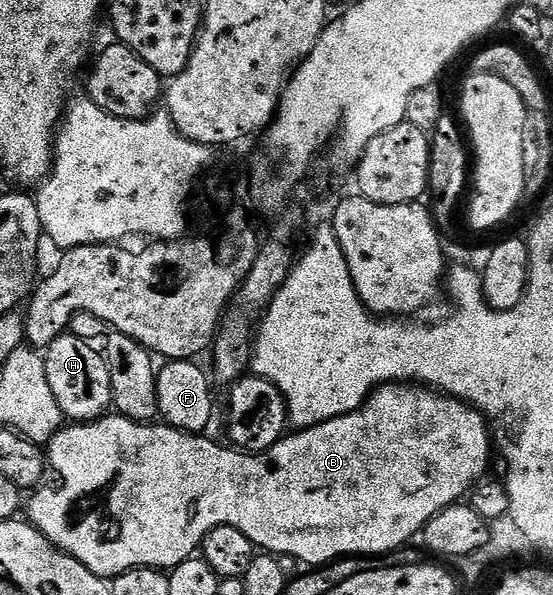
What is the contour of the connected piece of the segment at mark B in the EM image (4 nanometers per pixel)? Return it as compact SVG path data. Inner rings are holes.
M393 383L390 385L382 385L377 388L376 392L364 402L364 406L360 409L355 409L353 413L344 413L341 417L335 417L330 419L326 423L318 423L314 427L309 429L302 429L299 431L289 432L287 435L281 437L280 442L274 447L270 447L264 453L246 453L235 447L229 447L227 444L219 445L216 441L211 441L208 435L201 435L199 433L184 433L181 429L173 429L171 425L163 423L145 423L143 421L132 421L129 417L121 417L119 415L105 415L100 418L99 421L85 421L83 423L72 423L67 427L60 430L55 437L52 438L50 444L46 449L46 461L52 469L56 472L56 477L60 480L60 486L55 489L54 486L44 483L39 486L31 494L32 497L27 498L26 501L26 514L27 520L31 524L35 525L39 529L40 534L44 536L48 541L52 542L57 549L64 550L65 553L69 553L71 557L76 561L81 561L82 564L87 567L94 575L103 577L105 579L115 579L121 577L126 571L131 569L163 569L165 571L171 571L178 563L182 563L188 557L193 556L203 546L204 540L210 535L210 531L214 531L220 525L229 525L230 527L238 527L238 531L242 531L242 535L246 535L246 539L250 539L253 546L262 548L261 550L267 551L272 555L283 555L285 558L297 557L300 561L305 561L308 567L323 567L337 559L347 558L349 555L373 555L372 553L388 553L391 549L396 549L399 545L404 545L412 536L419 534L423 530L424 526L427 525L430 519L434 519L441 513L443 509L448 509L450 506L463 502L465 498L471 494L472 490L476 488L478 482L485 476L484 472L488 469L488 456L492 453L492 441L488 438L488 425L489 422L486 420L483 413L478 409L472 408L464 401L458 401L455 397L449 397L439 391L433 391L427 387L413 387L408 383Z

